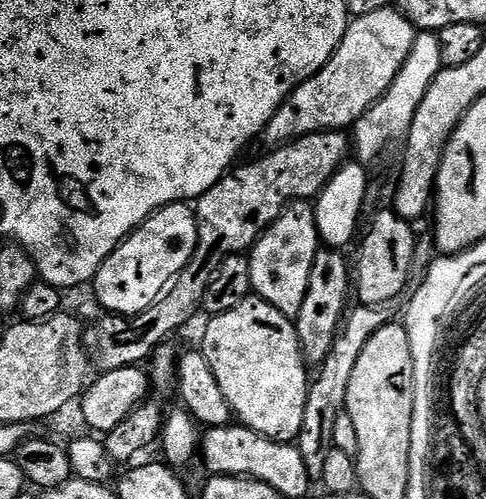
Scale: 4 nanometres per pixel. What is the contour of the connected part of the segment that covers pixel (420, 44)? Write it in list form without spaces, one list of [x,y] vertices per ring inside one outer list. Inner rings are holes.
[[[416,35],[415,45],[409,58],[405,66],[401,66],[397,78],[391,83],[387,93],[353,125],[353,148],[354,151],[355,148],[359,151],[360,161],[368,162],[367,160],[377,159],[386,150],[387,144],[398,145],[406,137],[407,131],[411,129],[413,114],[417,106],[421,106],[421,98],[425,98],[425,90],[429,90],[429,82],[437,78],[442,67],[443,59],[438,35]]]

